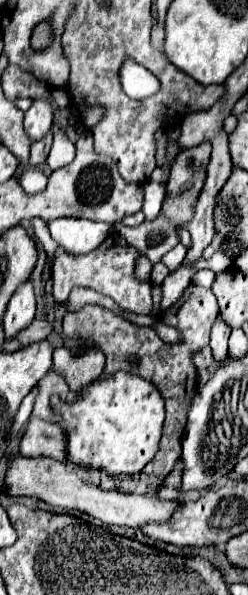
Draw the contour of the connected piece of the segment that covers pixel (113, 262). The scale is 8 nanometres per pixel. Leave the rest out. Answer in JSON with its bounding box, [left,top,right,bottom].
[52,232,152,314]

